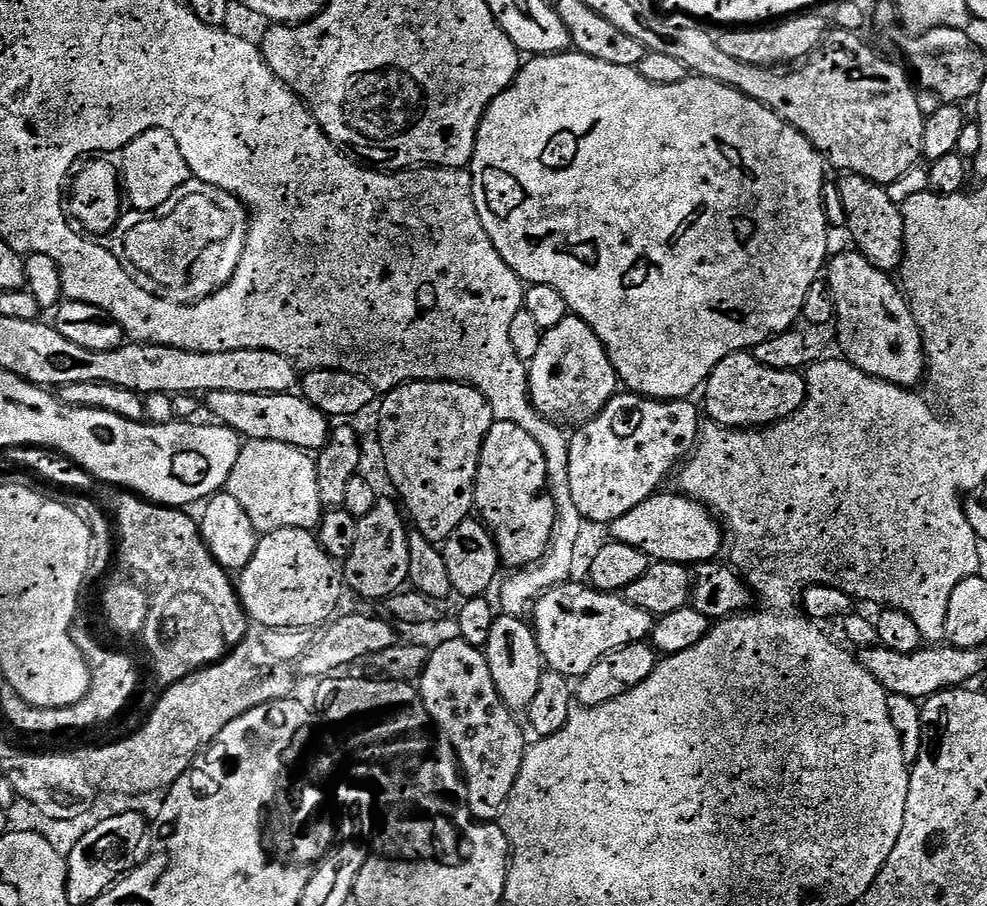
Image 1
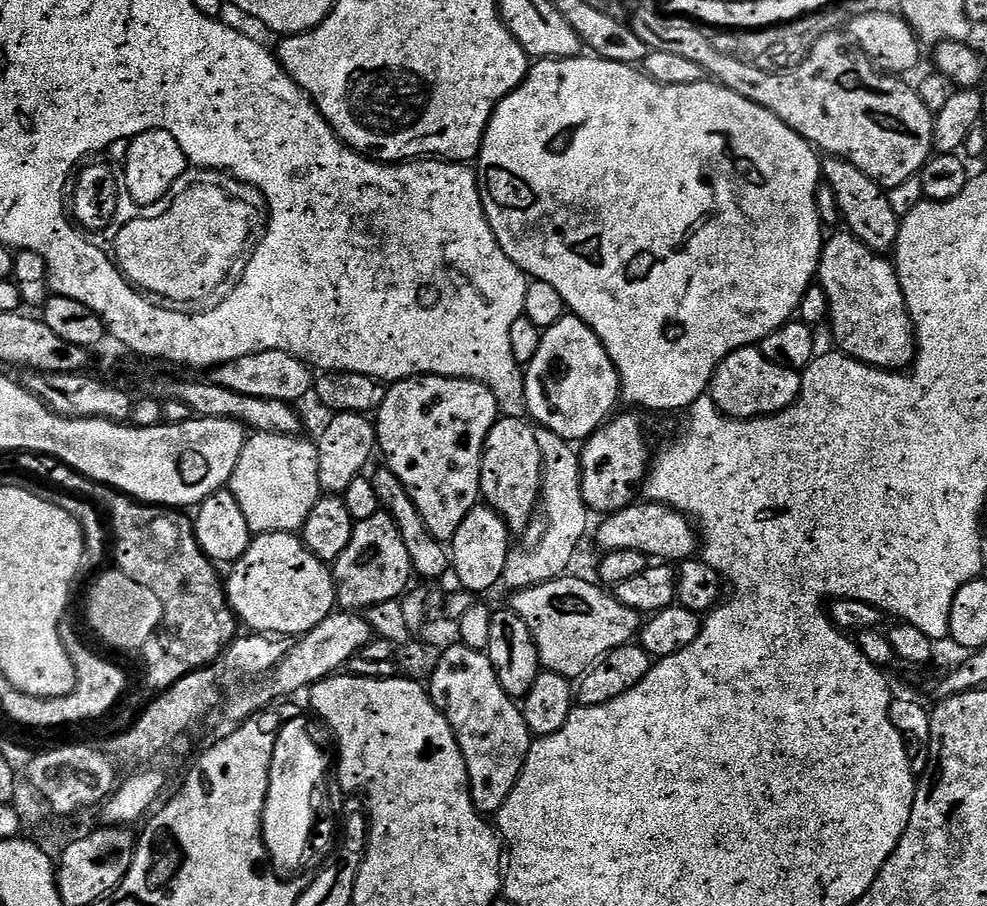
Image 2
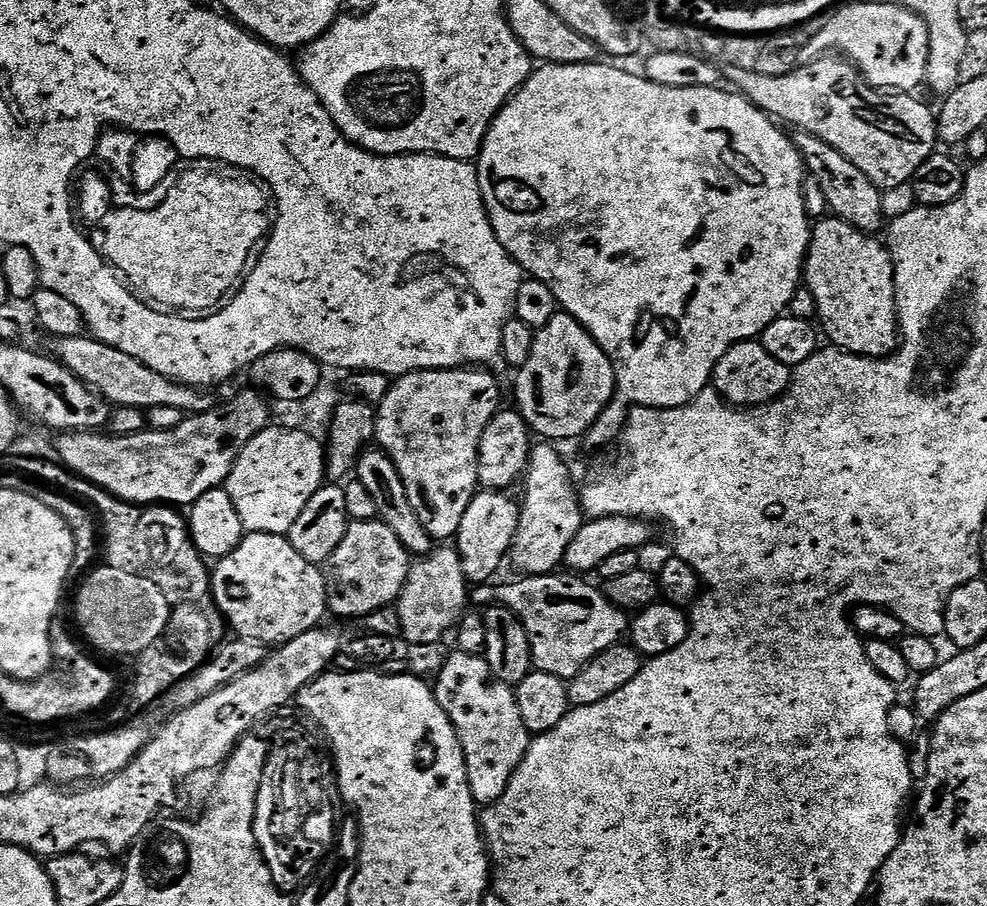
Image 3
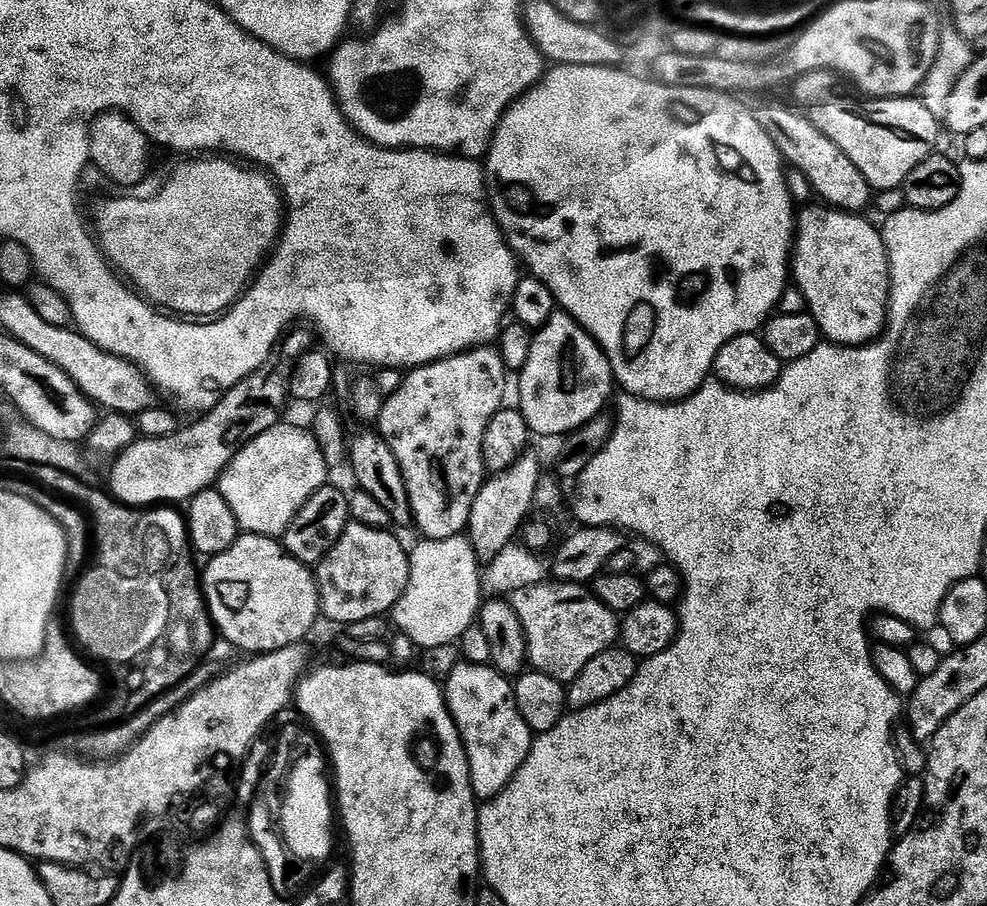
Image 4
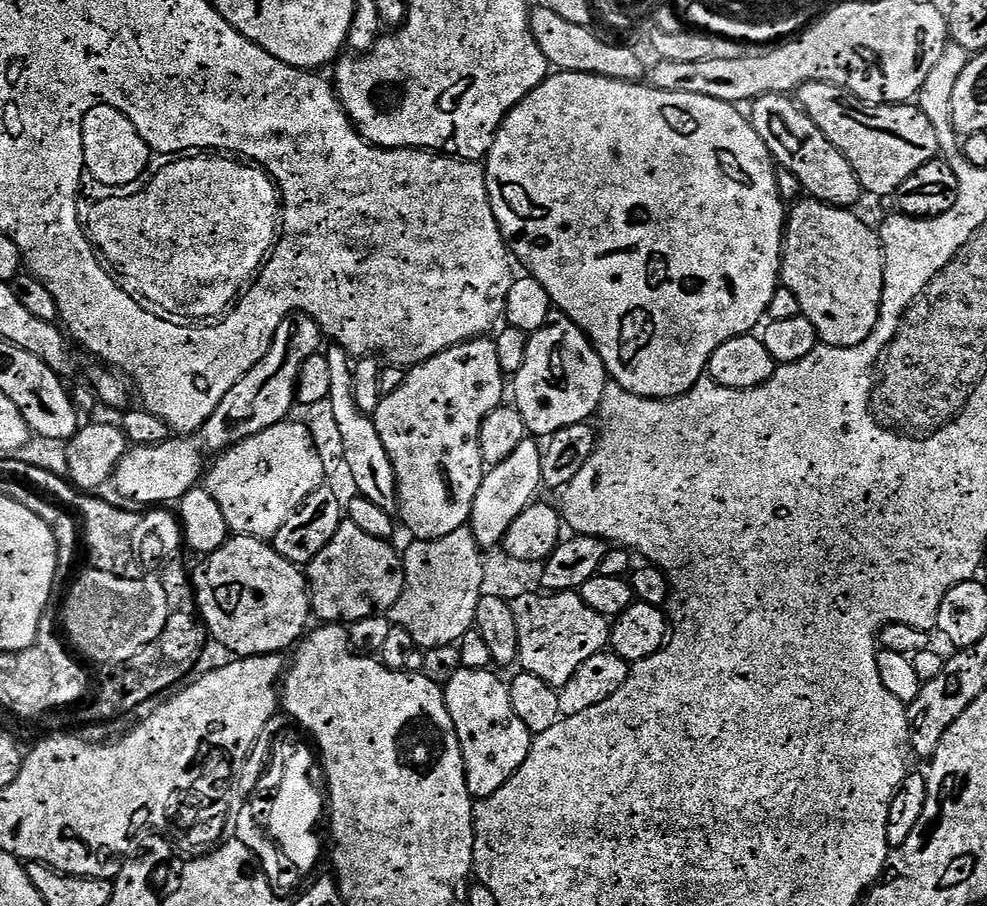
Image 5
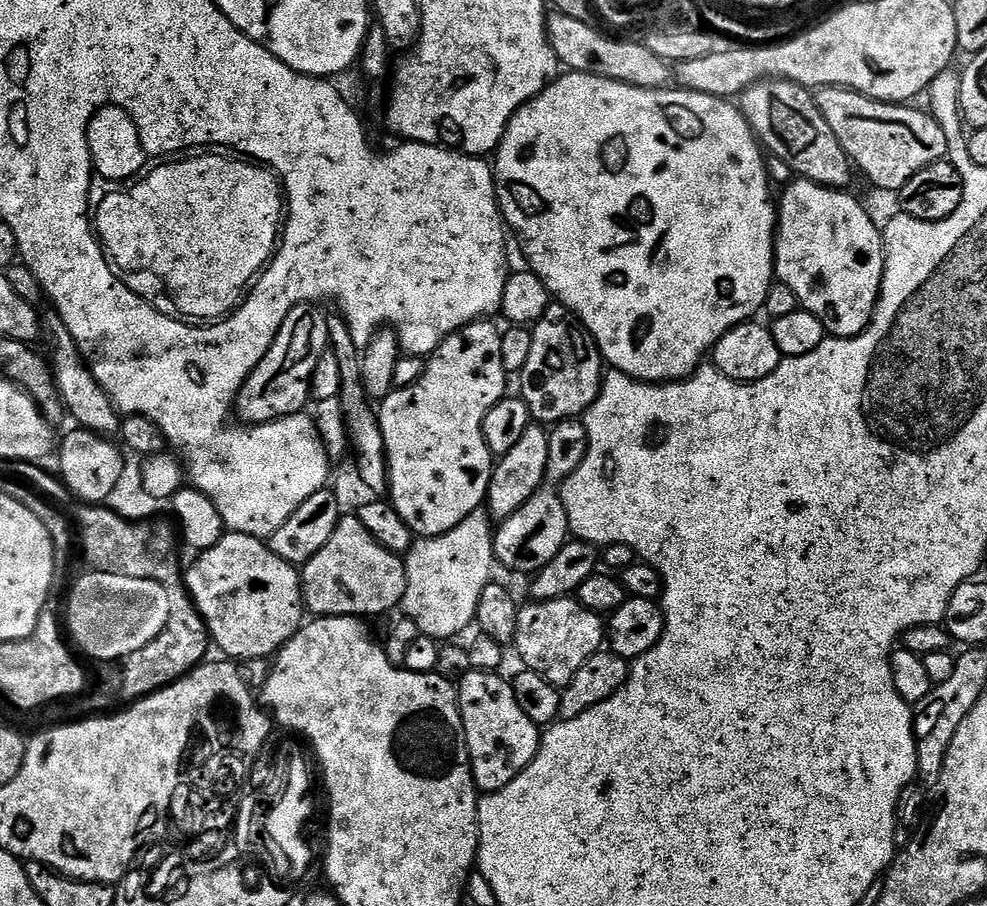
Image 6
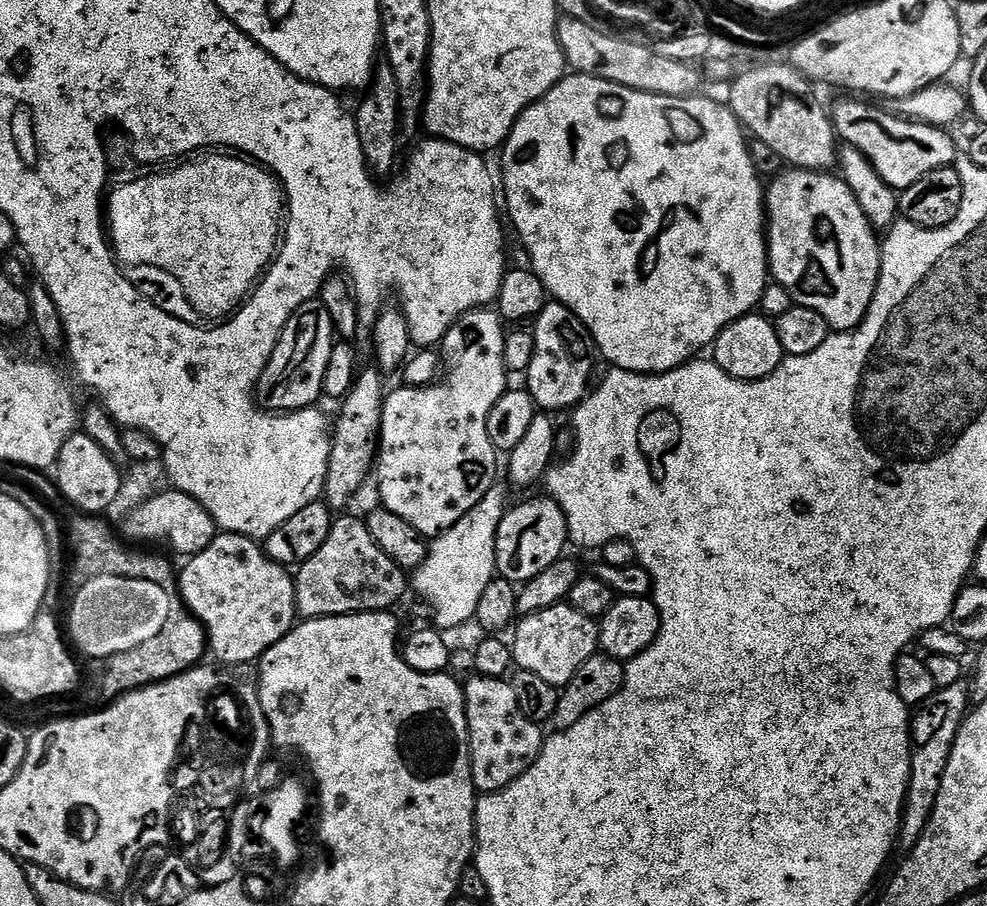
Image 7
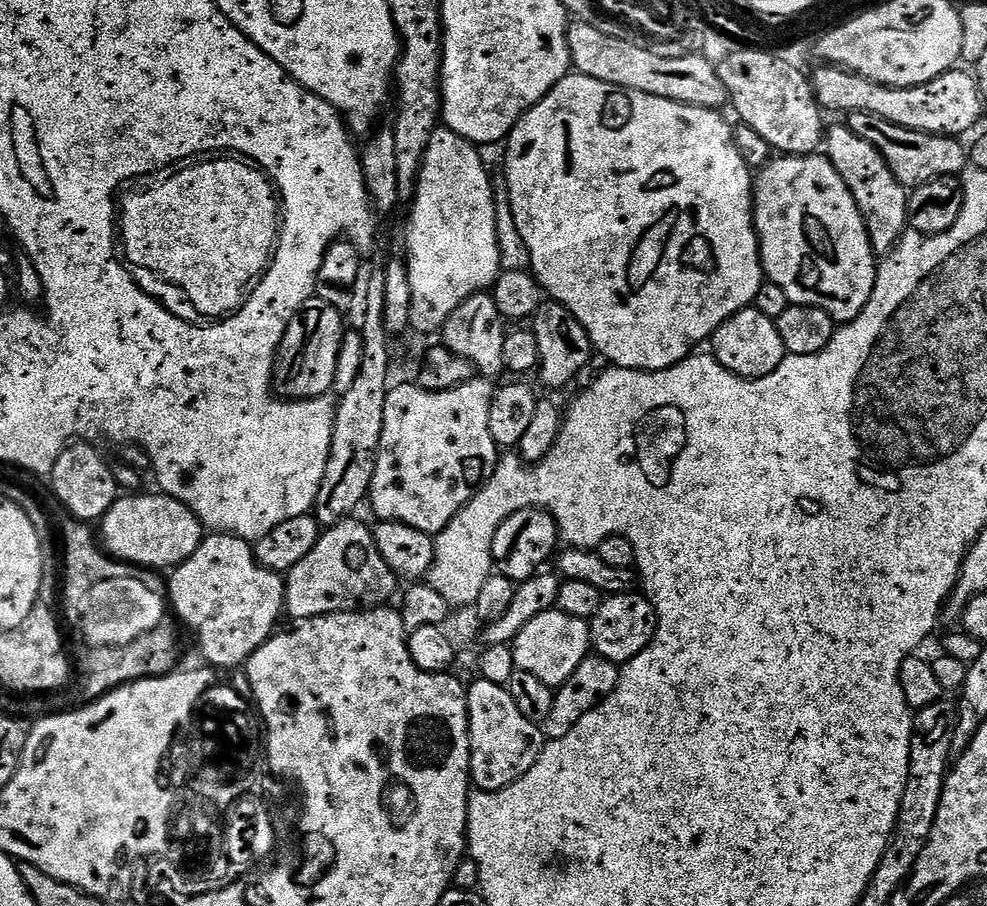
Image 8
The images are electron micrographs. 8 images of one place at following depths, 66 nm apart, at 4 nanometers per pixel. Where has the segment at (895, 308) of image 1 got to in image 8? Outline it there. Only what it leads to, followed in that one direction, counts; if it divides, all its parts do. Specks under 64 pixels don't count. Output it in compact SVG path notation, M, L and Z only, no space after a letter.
M780 154L770 159L767 165L755 173L752 186L752 207L756 221L756 237L760 239L760 263L764 265L765 277L771 283L782 286L782 290L786 290L786 298L789 304L801 304L818 310L826 310L826 314L830 314L830 318L837 322L847 322L858 318L858 314L862 314L866 302L870 302L870 294L874 290L878 256L877 253L872 251L864 219L850 194L850 190L846 186L846 182L842 182L838 170L834 170L834 166L828 161L827 156L823 154L810 156L786 156Z

